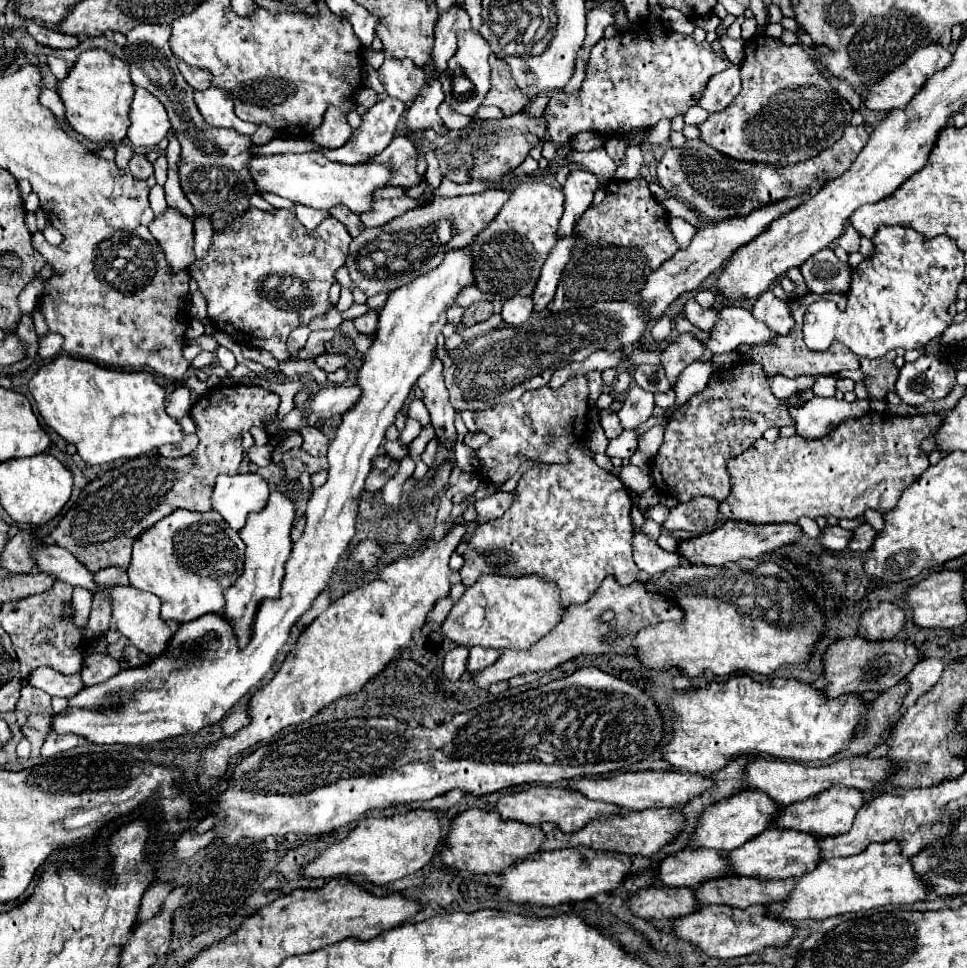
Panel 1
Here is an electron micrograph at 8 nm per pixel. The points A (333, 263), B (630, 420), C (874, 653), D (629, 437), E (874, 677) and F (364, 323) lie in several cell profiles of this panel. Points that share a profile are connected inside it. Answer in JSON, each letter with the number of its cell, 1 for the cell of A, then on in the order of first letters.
{"A":1,"B":2,"C":3,"D":4,"E":3,"F":5}

